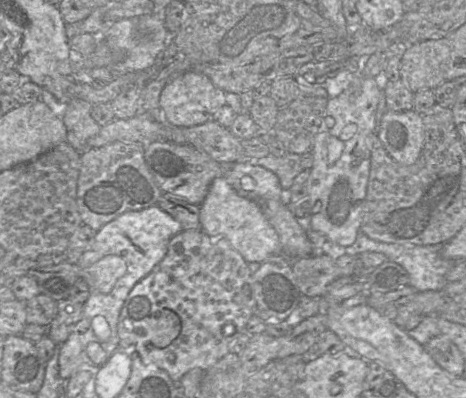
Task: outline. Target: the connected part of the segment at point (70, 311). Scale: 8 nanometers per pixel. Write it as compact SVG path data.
M75 300L58 303L58 313L48 328L48 336L61 346L82 319L83 305Z

